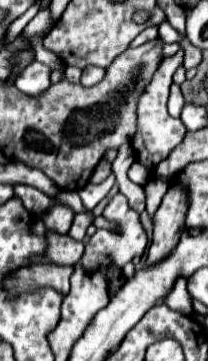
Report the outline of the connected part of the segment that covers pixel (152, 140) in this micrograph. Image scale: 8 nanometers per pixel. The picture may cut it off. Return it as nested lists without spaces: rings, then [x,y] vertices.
[[[182,51],[176,53],[176,57],[168,57],[160,63],[158,71],[154,73],[152,81],[146,85],[144,93],[138,99],[138,109],[136,109],[136,133],[132,137],[132,149],[134,149],[134,157],[140,165],[144,165],[150,173],[150,177],[154,177],[156,165],[168,157],[168,153],[178,147],[186,135],[186,127],[180,119],[174,119],[168,115],[166,103],[168,103],[168,95],[170,95],[170,85],[172,85],[172,75],[176,71],[176,65],[182,63]]]

